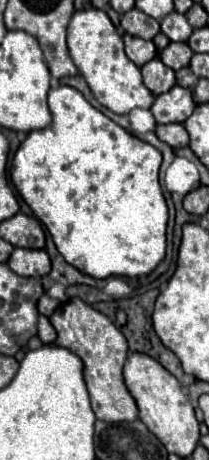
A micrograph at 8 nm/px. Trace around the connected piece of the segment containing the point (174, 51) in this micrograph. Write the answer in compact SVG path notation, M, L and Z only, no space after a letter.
M169 43L163 51L159 51L159 59L173 71L187 67L191 57L193 57L193 51L187 43Z

